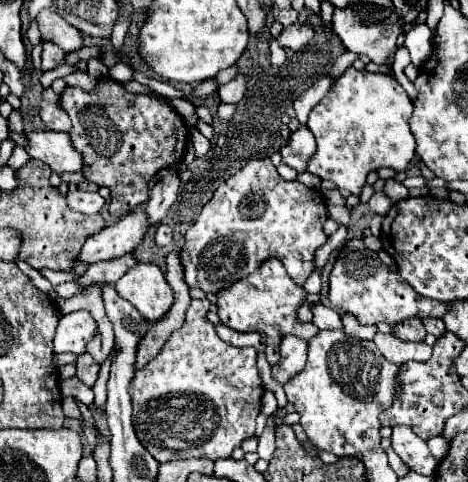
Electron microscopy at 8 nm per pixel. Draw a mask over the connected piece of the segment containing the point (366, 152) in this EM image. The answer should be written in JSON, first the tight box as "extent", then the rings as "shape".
{"extent":[307,66,415,196],"shape":[[[349,66],[347,72],[333,82],[329,94],[309,112],[307,128],[313,132],[317,148],[307,162],[307,172],[321,180],[331,180],[339,190],[347,190],[355,196],[361,194],[365,178],[371,170],[389,166],[403,172],[415,156],[415,138],[409,130],[411,114],[413,114],[413,102],[393,76],[355,70],[353,66]]]}

